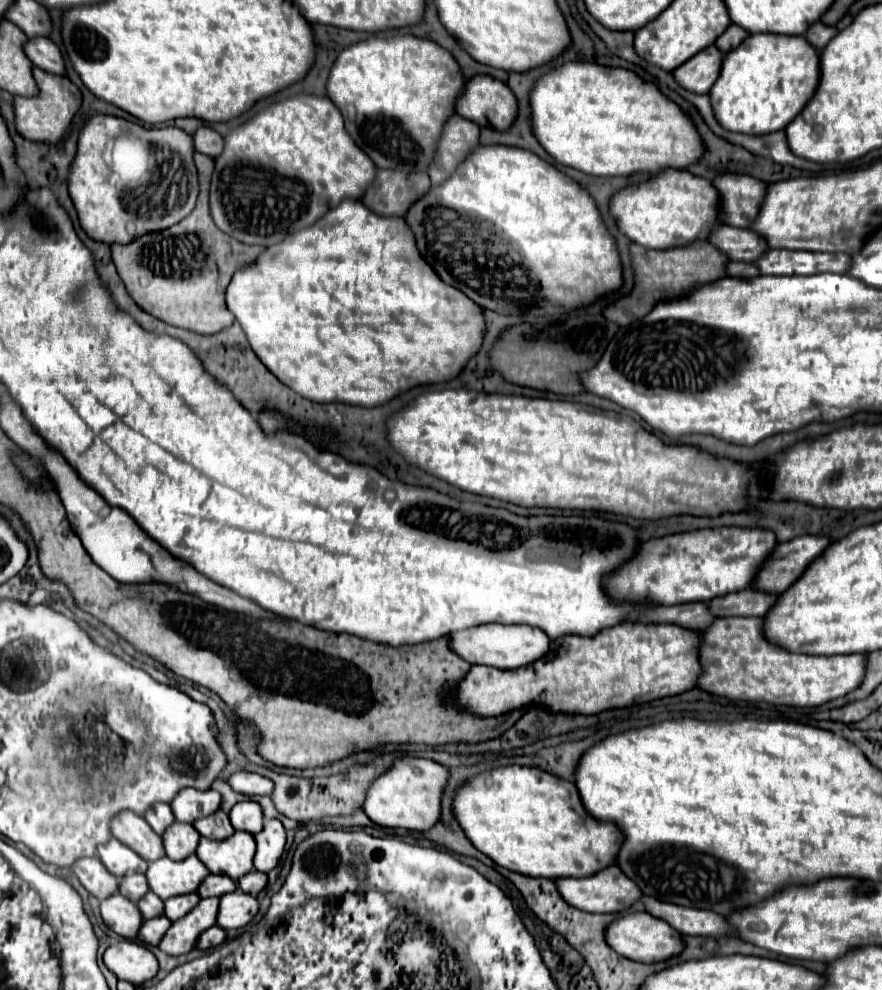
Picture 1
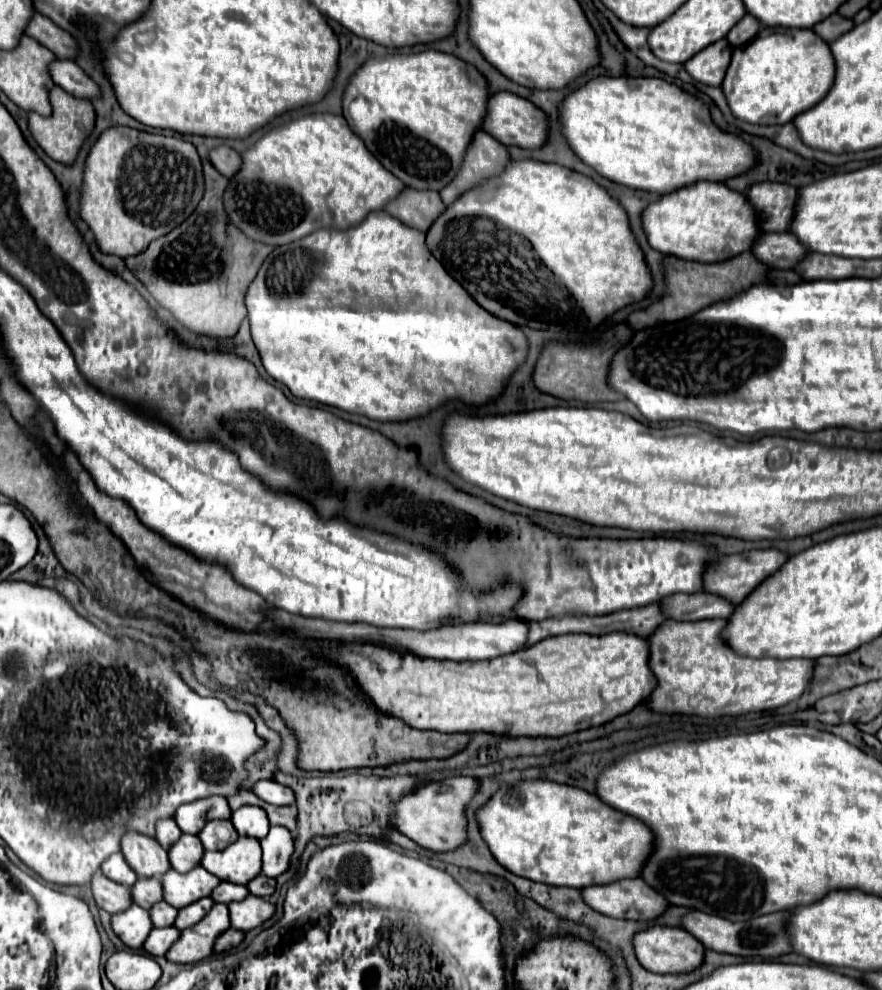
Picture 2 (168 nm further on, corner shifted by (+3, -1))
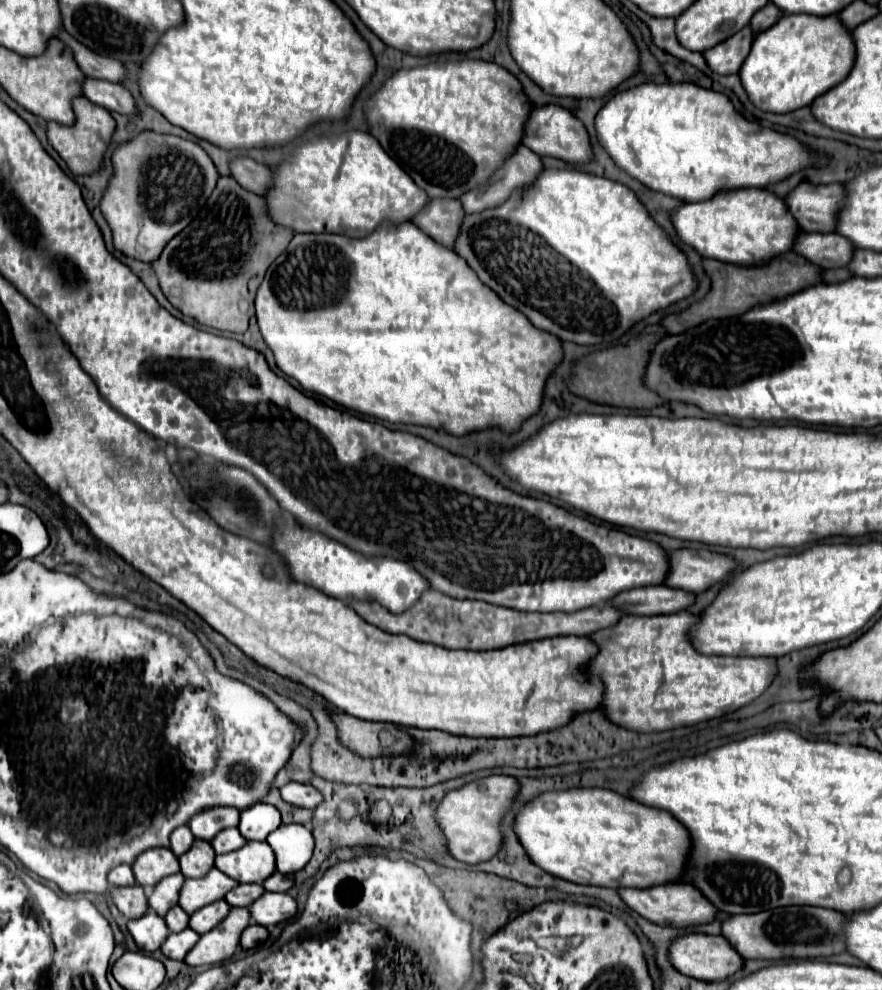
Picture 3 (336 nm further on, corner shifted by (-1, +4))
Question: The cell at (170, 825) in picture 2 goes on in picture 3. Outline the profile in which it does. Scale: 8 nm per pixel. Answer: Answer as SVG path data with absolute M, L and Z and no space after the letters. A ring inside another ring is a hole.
M188 826L176 828L176 830L172 832L172 836L170 836L170 846L172 846L172 852L174 852L176 856L184 854L184 850L188 850L188 848L192 846L192 842L194 842L194 836L192 836L192 832L190 832Z

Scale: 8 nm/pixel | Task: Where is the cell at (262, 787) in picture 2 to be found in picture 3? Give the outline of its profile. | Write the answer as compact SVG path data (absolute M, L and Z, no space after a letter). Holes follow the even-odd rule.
M290 782L284 788L280 788L280 794L288 804L294 804L300 808L310 808L310 810L314 810L316 806L320 806L324 802L324 796L310 784Z

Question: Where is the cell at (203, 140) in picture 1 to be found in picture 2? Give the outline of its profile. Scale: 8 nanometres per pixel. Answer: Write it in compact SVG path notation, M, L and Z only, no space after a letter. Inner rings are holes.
M218 145L210 151L210 163L224 175L234 175L236 167L240 167L240 155L228 145Z

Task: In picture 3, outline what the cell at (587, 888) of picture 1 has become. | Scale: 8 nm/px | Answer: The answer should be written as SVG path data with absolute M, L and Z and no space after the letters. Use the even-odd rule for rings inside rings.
M664 884L664 886L646 888L646 890L620 888L618 892L632 910L636 910L640 916L648 918L650 922L658 926L674 926L674 928L700 926L700 924L710 924L718 914L718 908L708 898L704 898L700 890L696 890L690 884Z

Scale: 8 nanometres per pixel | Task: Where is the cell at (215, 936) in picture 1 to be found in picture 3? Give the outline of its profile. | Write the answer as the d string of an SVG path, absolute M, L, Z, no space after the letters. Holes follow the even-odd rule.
M252 924L252 926L248 926L246 930L244 930L244 934L242 934L242 948L244 950L250 950L250 948L254 948L254 946L258 946L258 942L264 942L268 938L268 930L264 928L264 926L258 926L258 924Z

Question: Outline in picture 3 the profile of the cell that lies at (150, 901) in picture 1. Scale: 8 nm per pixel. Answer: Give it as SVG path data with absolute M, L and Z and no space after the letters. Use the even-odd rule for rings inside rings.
M174 906L164 920L166 920L170 932L182 932L184 928L188 928L190 916L186 916L186 912L184 912L180 906Z

